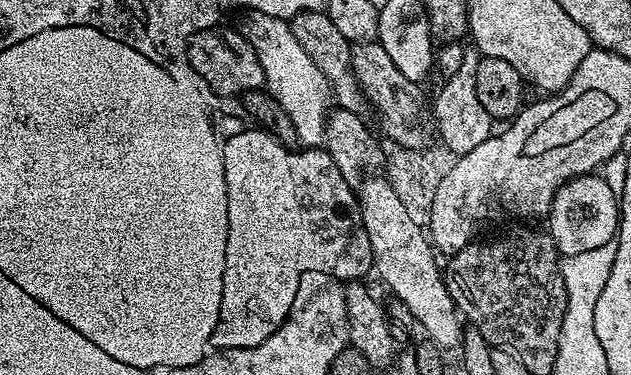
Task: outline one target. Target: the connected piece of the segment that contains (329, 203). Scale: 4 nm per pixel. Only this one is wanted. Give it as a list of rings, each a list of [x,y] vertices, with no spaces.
[[[253,130],[254,132],[238,132],[235,136],[225,137],[223,147],[226,149],[226,171],[230,185],[230,214],[228,215],[228,242],[224,268],[226,275],[225,299],[223,300],[222,320],[219,332],[214,334],[214,342],[223,345],[248,345],[256,344],[263,336],[273,337],[279,327],[285,322],[289,312],[295,305],[298,283],[301,275],[306,271],[318,270],[324,274],[335,276],[343,282],[358,282],[362,276],[371,275],[374,267],[374,255],[372,254],[372,242],[368,242],[368,230],[364,230],[362,211],[358,208],[355,189],[340,174],[340,166],[332,162],[330,153],[321,147],[295,150],[293,147],[281,144],[276,137],[269,132]]]

